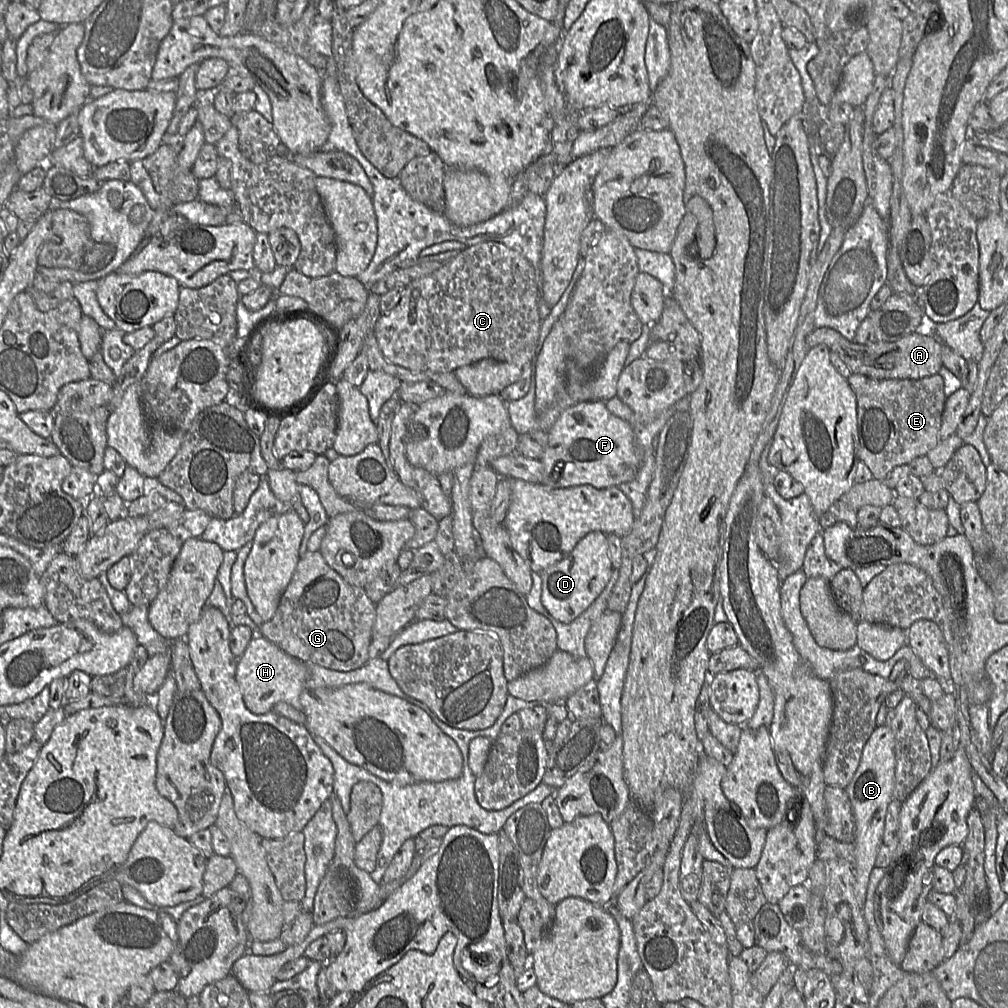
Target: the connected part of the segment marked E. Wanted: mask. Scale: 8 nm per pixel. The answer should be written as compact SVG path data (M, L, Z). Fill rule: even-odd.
M936 373L921 379L873 379L851 374L847 379L857 403L859 457L872 472L873 479L883 481L895 467L908 464L919 456L927 455L939 442L942 413L947 397L943 378Z

